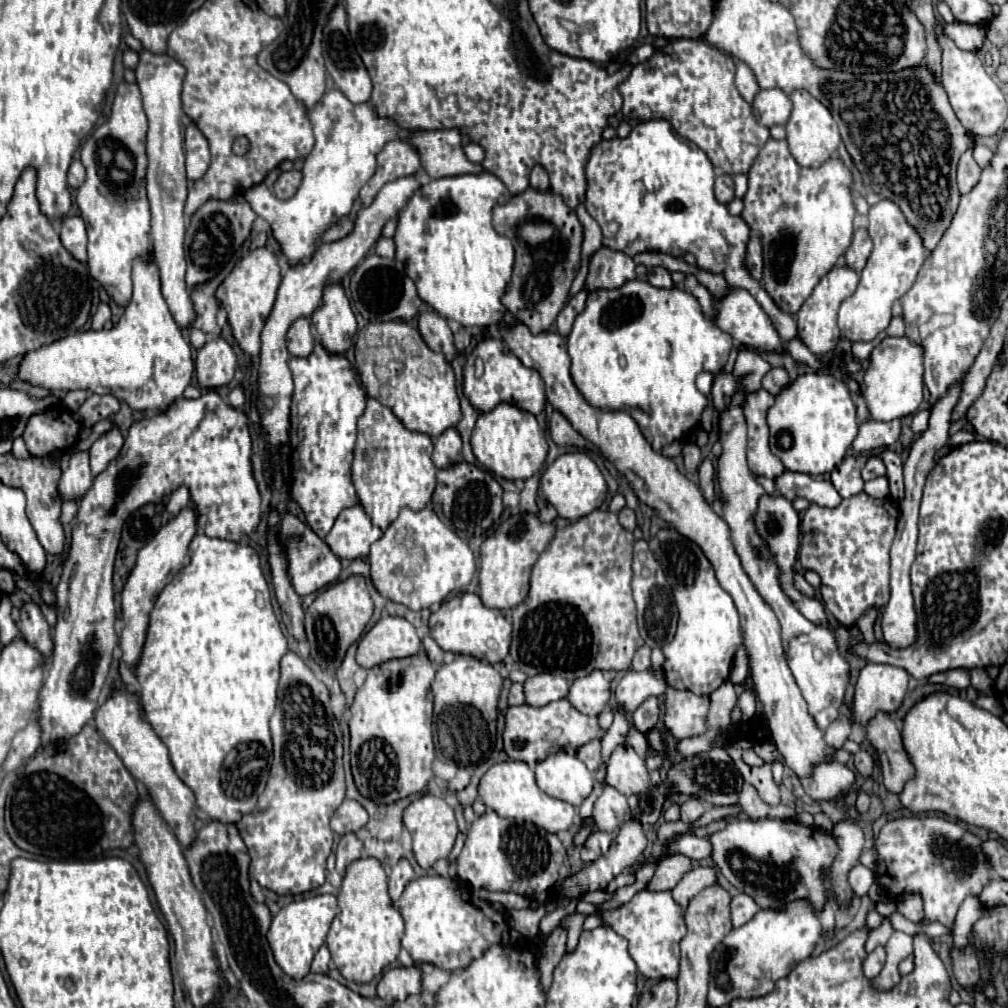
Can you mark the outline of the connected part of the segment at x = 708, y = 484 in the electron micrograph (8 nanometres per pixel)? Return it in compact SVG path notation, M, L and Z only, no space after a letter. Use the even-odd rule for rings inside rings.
M702 460L700 468L698 468L698 474L700 474L700 490L704 494L704 498L708 502L714 502L714 466L712 466L712 460Z

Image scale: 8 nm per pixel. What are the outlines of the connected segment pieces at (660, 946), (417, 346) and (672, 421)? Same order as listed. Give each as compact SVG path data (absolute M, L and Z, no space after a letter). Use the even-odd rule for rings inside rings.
M640 890L634 894L634 898L630 902L626 902L614 910L602 910L602 912L598 912L598 908L594 904L580 900L576 904L576 912L584 914L584 916L600 916L610 928L614 928L616 934L624 936L630 942L630 954L632 954L640 974L644 974L646 978L662 980L662 978L678 976L678 958L680 958L678 942L686 934L686 924L684 924L684 916L682 916L684 912L674 902L670 890L664 890L664 892Z
M408 322L368 324L360 330L356 344L356 370L368 396L392 408L408 430L440 436L446 428L456 426L462 418L460 400L456 394L456 378L450 362L440 352L432 352L420 332Z
M632 280L616 290L590 292L586 308L576 318L568 336L568 354L572 358L570 374L588 404L600 410L628 412L652 448L662 450L674 440L686 440L686 436L698 428L708 398L696 388L696 376L700 372L720 372L732 344L732 336L712 324L690 292L680 288L660 290L646 280Z

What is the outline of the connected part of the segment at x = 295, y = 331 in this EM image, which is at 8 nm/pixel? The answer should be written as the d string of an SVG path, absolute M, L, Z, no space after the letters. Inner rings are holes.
M298 318L292 322L286 334L286 348L290 356L308 356L314 348L314 334L310 322L306 318Z

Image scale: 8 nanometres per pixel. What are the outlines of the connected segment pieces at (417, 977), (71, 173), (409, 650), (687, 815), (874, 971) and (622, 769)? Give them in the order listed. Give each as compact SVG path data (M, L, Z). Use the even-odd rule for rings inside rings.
M416 964L408 968L404 966L390 968L378 984L378 996L388 1006L420 992L422 992L422 970Z
M74 160L70 164L70 170L68 170L68 186L78 188L84 182L84 176L86 176L86 170L84 170L82 162L80 160Z
M384 614L360 640L356 662L364 668L372 668L394 658L414 656L418 650L420 638L416 628L400 616Z
M690 798L680 808L682 808L682 820L684 822L694 822L694 820L698 820L702 816L704 802L698 800L698 798Z
M882 946L874 948L874 950L868 954L866 962L864 962L864 974L866 974L868 978L876 978L876 976L880 974L884 962L886 962L886 952L884 952L884 948L882 948Z
M620 744L612 752L608 762L606 784L622 792L624 796L646 792L652 786L644 760L634 752L630 744Z

